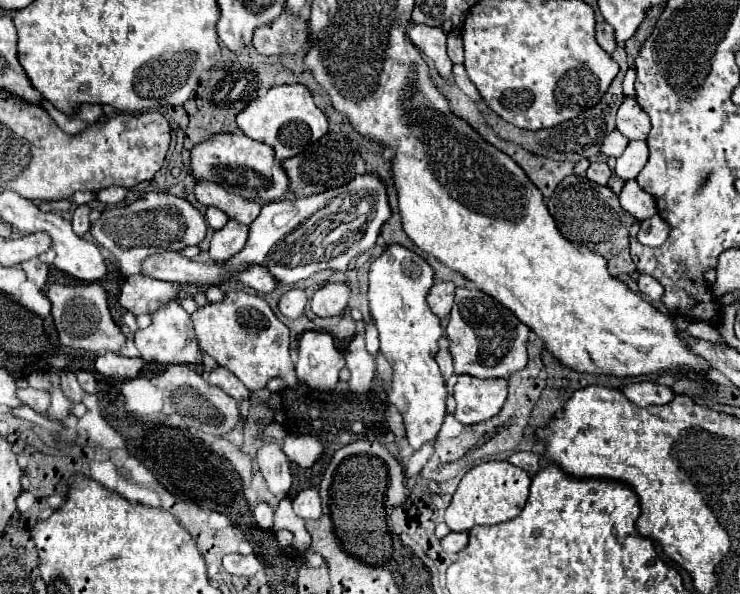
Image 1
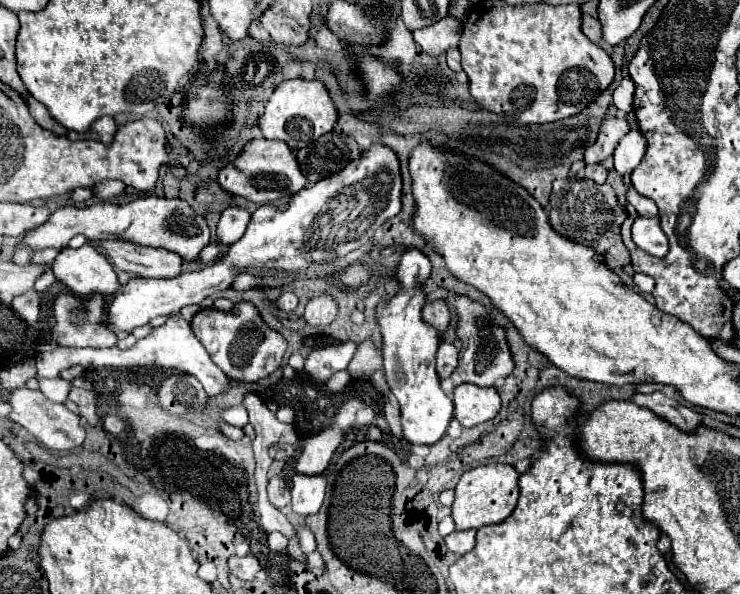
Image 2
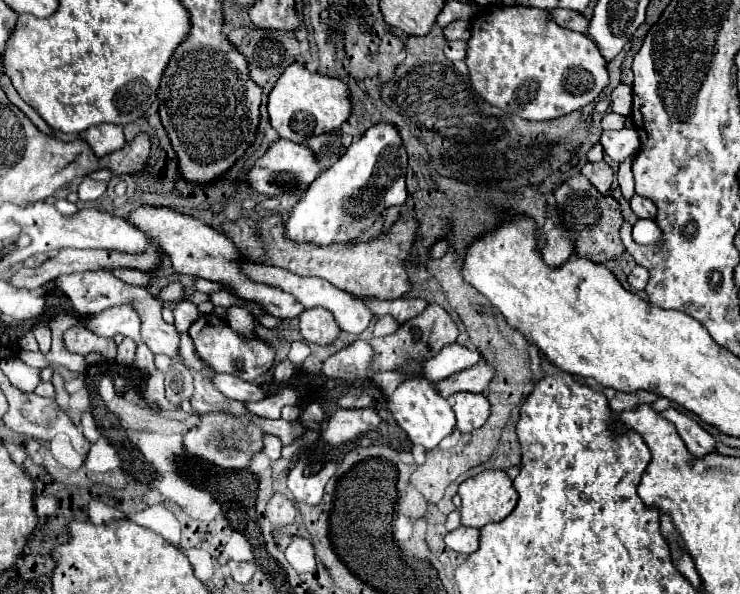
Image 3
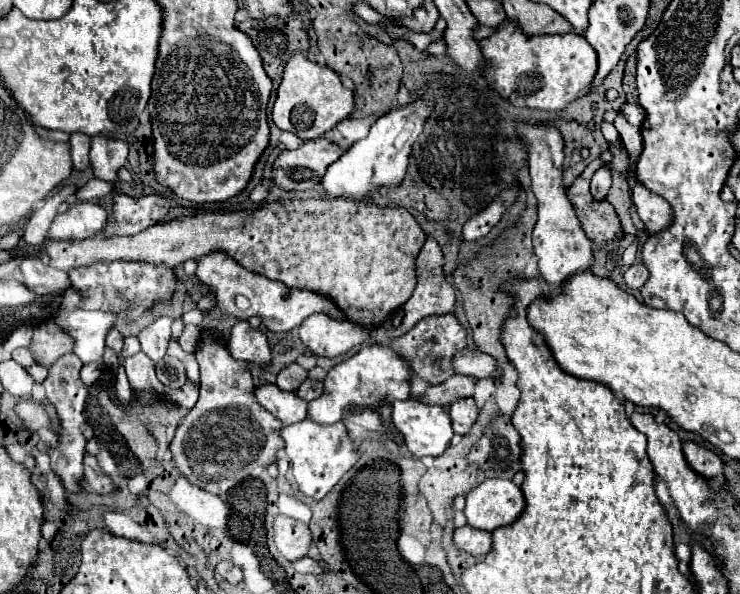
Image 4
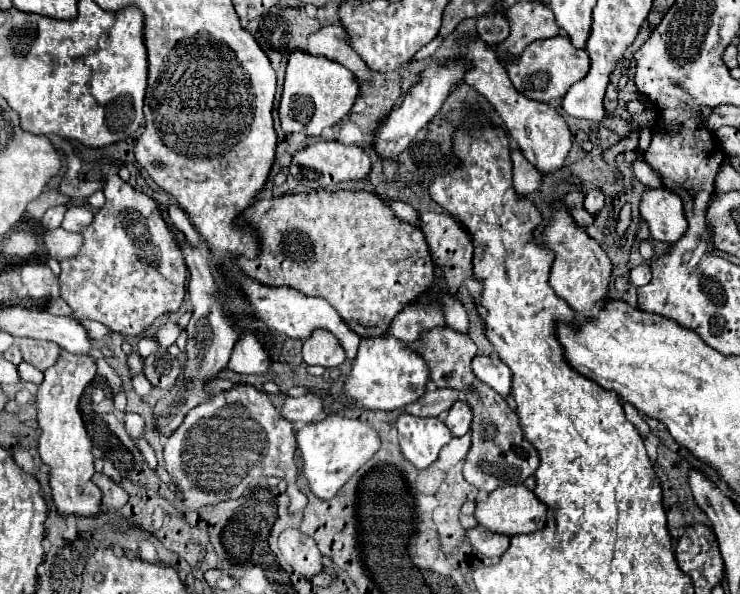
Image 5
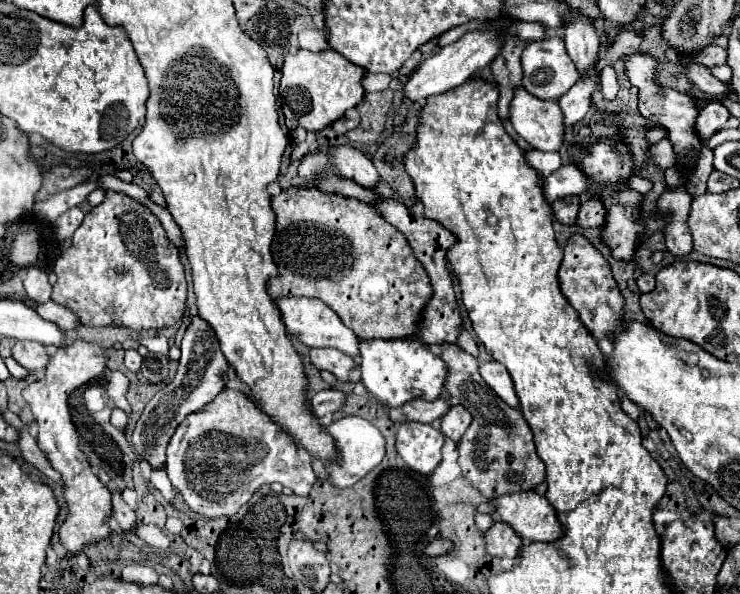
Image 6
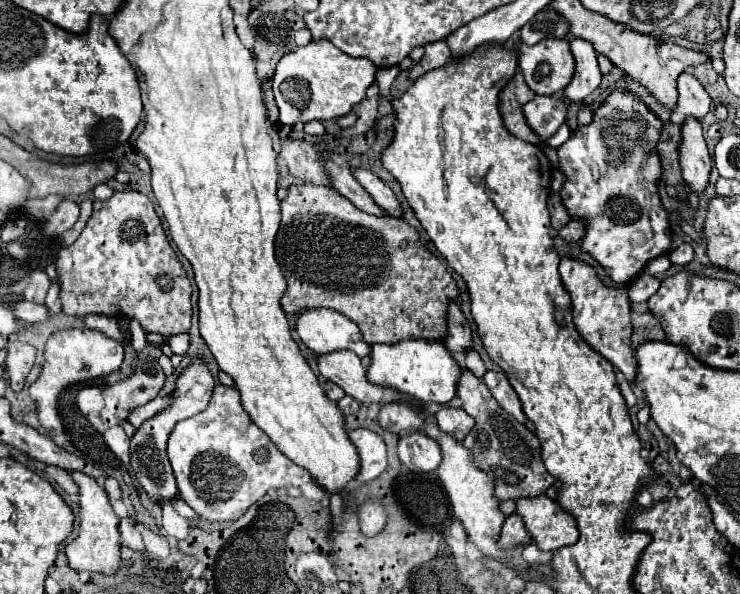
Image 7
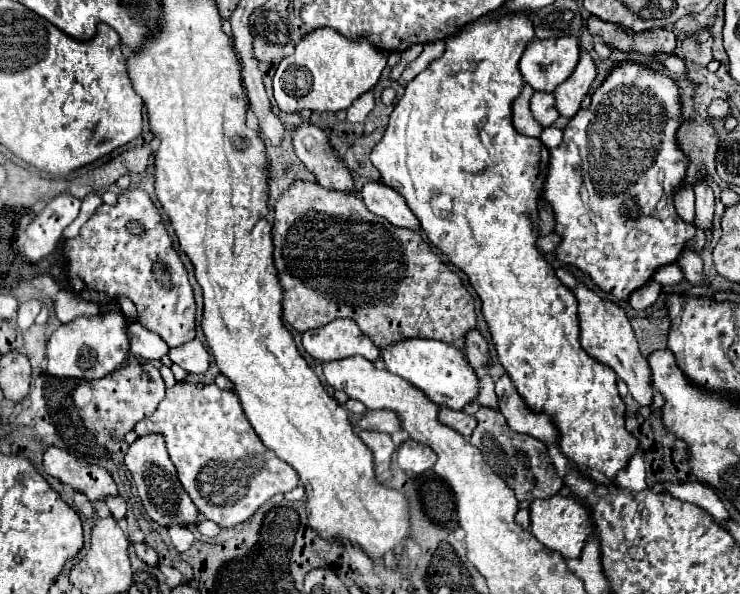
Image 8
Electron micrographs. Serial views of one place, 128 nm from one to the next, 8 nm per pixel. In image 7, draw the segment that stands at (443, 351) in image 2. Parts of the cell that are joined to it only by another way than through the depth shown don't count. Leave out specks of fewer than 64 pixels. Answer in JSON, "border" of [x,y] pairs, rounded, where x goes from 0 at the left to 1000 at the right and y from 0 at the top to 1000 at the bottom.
{"border":[[[657,626],[654,633],[654,646],[659,650],[659,657],[665,660],[665,667],[670,670],[670,677],[689,697],[695,700],[703,714],[711,714],[711,700],[703,687],[703,670],[697,667],[695,653],[689,650],[686,636],[681,626]]]}

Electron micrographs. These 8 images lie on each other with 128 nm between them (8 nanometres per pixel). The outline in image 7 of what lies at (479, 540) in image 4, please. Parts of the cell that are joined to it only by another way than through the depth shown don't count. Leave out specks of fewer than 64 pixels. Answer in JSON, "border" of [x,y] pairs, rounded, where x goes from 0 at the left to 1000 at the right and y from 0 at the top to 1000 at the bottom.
{"border":[[[689,865],[678,886],[678,899],[673,909],[676,923],[697,923],[700,916],[716,912],[716,902],[711,896],[711,886],[700,865]]]}

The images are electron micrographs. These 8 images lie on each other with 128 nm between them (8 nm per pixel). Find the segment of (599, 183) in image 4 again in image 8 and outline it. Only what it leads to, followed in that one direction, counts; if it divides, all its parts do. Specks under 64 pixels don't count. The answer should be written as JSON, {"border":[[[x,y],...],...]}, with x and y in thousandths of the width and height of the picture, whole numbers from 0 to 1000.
{"border":[[[746,391],[746,394],[741,394],[741,397],[730,397],[730,401],[727,401],[727,418],[730,418],[732,424],[743,428],[743,424],[749,424],[749,418],[754,414],[754,407],[757,407],[757,397],[751,397],[751,394]]]}

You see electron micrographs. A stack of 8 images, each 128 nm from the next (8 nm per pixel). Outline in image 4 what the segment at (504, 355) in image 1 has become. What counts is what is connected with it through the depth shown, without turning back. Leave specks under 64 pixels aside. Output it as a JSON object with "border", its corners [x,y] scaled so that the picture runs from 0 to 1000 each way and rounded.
{"border":[[[619,630],[619,633],[605,636],[605,640],[597,643],[597,646],[578,650],[578,657],[568,667],[568,673],[576,677],[576,680],[605,684],[605,680],[611,680],[614,673],[638,667],[641,646],[643,646],[643,640],[641,640],[638,633],[624,633],[624,630]]]}

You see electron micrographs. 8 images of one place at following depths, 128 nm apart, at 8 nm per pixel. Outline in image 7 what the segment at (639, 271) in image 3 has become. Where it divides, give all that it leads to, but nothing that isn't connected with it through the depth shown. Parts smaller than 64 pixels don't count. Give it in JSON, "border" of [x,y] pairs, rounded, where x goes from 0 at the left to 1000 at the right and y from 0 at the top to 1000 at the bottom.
{"border":[[[865,461],[854,475],[854,481],[849,488],[849,502],[851,502],[851,508],[873,508],[881,495],[889,492],[889,485],[892,485],[892,471],[889,468],[884,468],[878,461]]]}

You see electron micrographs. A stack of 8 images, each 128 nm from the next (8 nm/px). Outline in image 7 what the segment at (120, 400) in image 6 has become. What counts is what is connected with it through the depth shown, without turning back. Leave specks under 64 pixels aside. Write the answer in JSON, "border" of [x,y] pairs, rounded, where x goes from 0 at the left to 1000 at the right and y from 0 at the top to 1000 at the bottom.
{"border":[[[230,665],[211,668],[208,673],[200,677],[200,680],[192,684],[192,687],[181,690],[181,694],[173,700],[173,710],[176,710],[181,721],[189,721],[189,717],[192,717],[192,710],[196,710],[216,692],[222,690],[223,685],[228,682],[228,678]]]}

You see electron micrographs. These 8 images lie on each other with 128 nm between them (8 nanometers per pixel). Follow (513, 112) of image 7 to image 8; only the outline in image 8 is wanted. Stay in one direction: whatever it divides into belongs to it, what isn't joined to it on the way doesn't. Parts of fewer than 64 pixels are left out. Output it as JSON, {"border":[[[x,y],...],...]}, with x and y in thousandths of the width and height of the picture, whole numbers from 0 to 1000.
{"border":[[[711,145],[711,148],[705,152],[705,158],[703,158],[703,165],[695,172],[695,178],[692,178],[692,185],[695,185],[695,215],[697,215],[703,226],[708,226],[708,229],[722,229],[722,232],[727,232],[735,215],[732,215],[732,212],[722,202],[722,195],[716,192],[714,168],[716,168],[719,155],[722,155],[722,152],[719,152],[716,145]]]}

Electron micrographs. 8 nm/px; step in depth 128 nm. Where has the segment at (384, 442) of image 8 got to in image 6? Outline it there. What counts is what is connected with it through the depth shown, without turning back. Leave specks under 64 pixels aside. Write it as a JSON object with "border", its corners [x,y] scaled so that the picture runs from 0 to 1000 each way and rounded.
{"border":[[[481,700],[462,704],[462,707],[449,710],[443,717],[443,727],[451,734],[454,754],[457,754],[457,778],[441,781],[446,808],[454,822],[470,822],[470,818],[481,815],[484,808],[489,808],[497,795],[503,795],[516,778],[516,771],[519,771],[519,734],[497,707],[481,704]]]}

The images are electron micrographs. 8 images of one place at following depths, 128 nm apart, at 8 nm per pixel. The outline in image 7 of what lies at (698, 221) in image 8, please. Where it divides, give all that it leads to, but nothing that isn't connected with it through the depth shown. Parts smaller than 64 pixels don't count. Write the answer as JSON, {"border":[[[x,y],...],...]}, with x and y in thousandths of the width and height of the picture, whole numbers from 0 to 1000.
{"border":[[[927,199],[922,212],[919,279],[922,279],[922,296],[927,313],[941,327],[951,327],[957,313],[962,269],[949,229],[949,212],[941,199]]]}

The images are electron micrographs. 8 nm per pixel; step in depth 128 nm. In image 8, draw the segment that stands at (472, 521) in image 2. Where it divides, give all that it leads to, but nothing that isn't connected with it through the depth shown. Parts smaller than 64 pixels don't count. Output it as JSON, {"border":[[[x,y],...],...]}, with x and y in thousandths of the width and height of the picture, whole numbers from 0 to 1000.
{"border":[[[746,835],[738,842],[722,842],[716,848],[716,875],[719,875],[719,899],[743,926],[757,929],[762,939],[781,939],[792,909],[797,906],[803,882],[797,872],[797,862],[778,845],[776,838],[765,838],[765,835]]]}

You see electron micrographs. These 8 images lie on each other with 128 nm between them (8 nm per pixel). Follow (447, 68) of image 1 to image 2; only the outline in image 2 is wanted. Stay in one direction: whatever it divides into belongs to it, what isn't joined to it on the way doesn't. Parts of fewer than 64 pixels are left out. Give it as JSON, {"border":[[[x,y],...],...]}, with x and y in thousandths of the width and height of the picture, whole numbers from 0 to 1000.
{"border":[[[603,27],[578,47],[559,51],[557,57],[559,57],[562,74],[568,74],[573,88],[578,88],[581,94],[595,94],[605,81],[619,77],[622,57],[624,57],[624,40],[616,30]]]}

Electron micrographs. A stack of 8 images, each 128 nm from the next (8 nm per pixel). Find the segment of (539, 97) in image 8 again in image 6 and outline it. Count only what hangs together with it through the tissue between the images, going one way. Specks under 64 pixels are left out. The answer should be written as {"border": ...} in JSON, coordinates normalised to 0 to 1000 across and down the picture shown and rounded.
{"border":[[[697,152],[689,202],[697,222],[724,253],[751,256],[762,246],[762,192],[751,172],[735,172],[711,152]]]}

